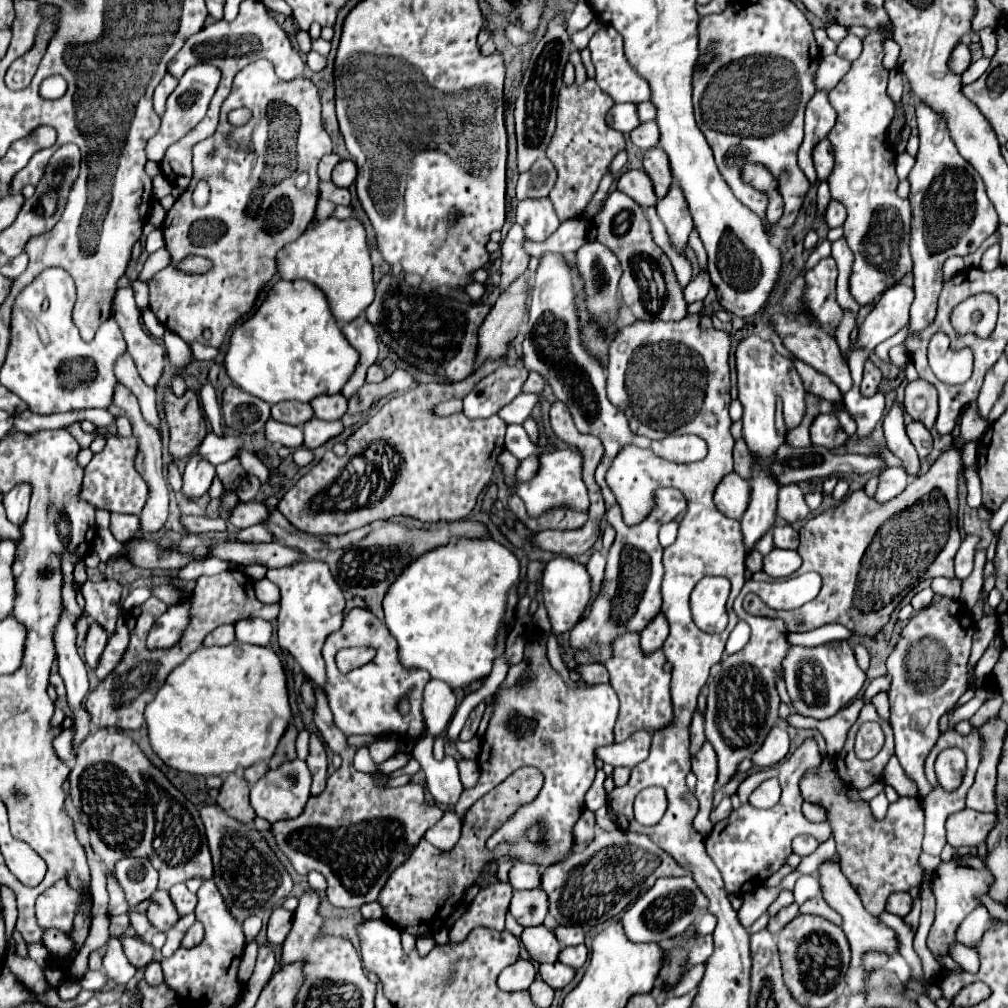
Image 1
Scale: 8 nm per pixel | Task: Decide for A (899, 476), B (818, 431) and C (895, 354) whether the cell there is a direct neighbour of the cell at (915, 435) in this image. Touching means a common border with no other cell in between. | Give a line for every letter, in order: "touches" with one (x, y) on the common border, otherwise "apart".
A: apart
B: apart
C: apart

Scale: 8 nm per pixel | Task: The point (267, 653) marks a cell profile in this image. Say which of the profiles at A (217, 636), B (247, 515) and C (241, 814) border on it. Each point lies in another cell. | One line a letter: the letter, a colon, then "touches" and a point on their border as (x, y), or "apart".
A: touches (218, 645)
B: apart
C: touches (232, 773)

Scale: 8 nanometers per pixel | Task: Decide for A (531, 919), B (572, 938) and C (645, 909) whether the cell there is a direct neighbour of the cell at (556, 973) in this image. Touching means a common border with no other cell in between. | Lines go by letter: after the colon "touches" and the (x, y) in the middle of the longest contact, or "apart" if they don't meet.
A: apart
B: apart
C: apart

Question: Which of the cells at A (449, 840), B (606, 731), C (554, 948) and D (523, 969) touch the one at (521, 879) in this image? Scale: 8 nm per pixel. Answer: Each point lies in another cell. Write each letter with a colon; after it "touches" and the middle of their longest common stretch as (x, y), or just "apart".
A: apart
B: touches (531, 863)
C: apart
D: apart

